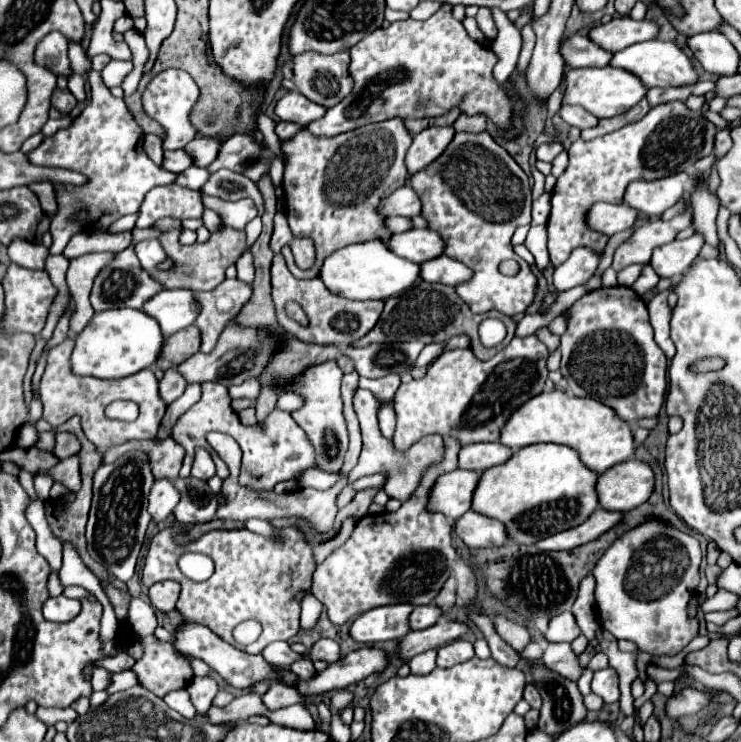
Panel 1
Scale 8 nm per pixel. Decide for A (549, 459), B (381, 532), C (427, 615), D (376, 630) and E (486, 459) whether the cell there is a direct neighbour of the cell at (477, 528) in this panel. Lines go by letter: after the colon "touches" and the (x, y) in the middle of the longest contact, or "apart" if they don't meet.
A: touches (495, 519)
B: touches (453, 529)
C: apart
D: apart
E: apart

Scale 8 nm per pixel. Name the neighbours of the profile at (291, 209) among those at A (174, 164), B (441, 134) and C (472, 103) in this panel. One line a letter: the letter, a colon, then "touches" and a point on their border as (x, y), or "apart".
A: apart
B: touches (405, 156)
C: touches (353, 128)

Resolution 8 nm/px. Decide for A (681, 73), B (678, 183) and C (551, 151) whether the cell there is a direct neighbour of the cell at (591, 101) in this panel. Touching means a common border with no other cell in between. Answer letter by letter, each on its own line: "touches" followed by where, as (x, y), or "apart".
A: touches (633, 73)
B: apart
C: apart

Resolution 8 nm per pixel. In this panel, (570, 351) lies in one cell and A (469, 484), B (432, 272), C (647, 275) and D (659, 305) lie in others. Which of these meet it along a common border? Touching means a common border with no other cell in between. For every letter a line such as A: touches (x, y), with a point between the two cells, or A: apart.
A: apart
B: apart
C: touches (636, 292)
D: touches (653, 334)

